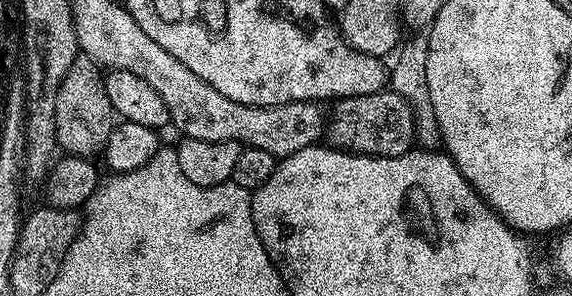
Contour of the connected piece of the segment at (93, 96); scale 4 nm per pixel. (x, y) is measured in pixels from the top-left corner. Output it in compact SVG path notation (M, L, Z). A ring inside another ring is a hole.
M85 56L75 57L56 92L56 136L67 155L94 156L105 147L112 131L112 107L103 67Z

